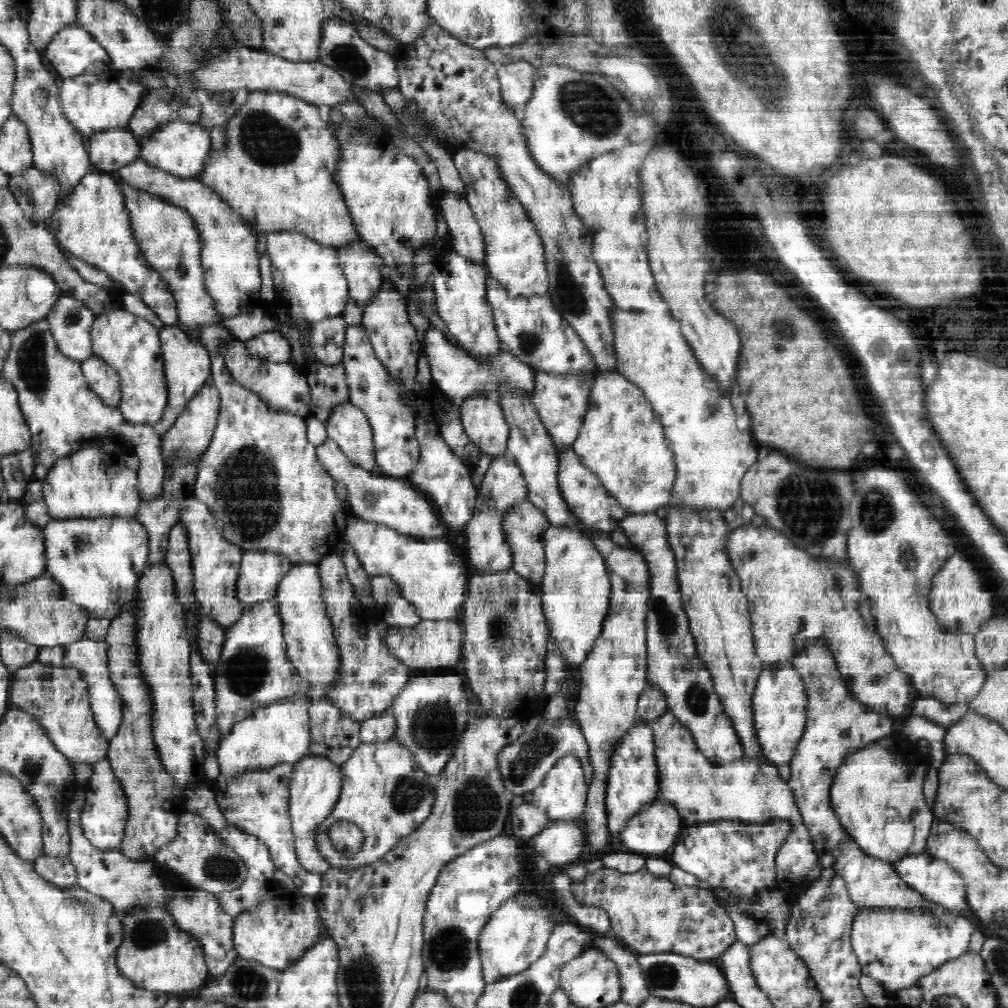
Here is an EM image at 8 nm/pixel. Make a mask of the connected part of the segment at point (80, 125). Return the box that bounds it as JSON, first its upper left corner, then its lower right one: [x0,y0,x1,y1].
[60,73,148,136]

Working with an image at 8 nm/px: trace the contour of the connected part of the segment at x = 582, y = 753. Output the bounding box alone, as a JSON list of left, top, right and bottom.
[500,693,593,795]

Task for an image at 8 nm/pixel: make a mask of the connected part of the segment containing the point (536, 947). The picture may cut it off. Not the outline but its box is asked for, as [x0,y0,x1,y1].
[479,895,557,984]

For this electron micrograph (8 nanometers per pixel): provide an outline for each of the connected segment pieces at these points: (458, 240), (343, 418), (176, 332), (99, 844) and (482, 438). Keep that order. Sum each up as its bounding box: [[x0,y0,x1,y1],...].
[[438,192,485,266],[327,401,375,472],[153,324,211,438],[81,761,128,850],[459,394,512,458]]

